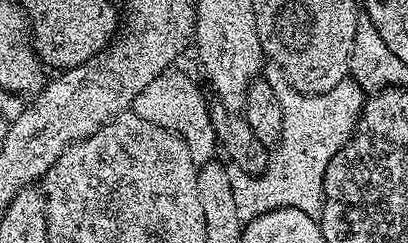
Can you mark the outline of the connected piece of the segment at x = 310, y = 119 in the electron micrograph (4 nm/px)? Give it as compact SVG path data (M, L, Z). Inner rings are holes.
M271 63L266 66L265 80L271 84L273 91L277 91L277 99L281 99L281 115L283 116L283 137L279 144L274 146L273 152L268 156L265 171L258 175L246 173L233 164L226 166L229 175L229 183L233 183L233 200L237 203L237 215L243 222L249 222L254 217L260 217L274 209L296 209L305 211L310 217L318 218L323 212L323 180L325 171L337 155L347 145L351 134L355 132L355 125L359 122L359 116L363 110L365 94L351 76L345 76L337 87L333 87L324 93L302 93L297 91L289 83L285 71Z

